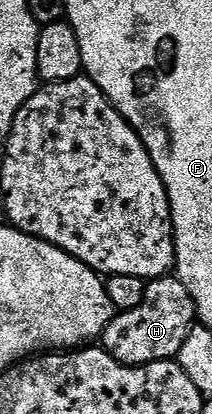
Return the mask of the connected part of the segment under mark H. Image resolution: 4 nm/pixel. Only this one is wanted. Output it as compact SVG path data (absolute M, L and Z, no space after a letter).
M163 277L147 282L144 301L136 305L136 309L115 314L106 326L100 343L116 361L129 367L143 367L146 363L177 357L180 345L184 345L184 337L188 337L195 323L194 302L188 289L176 277Z

